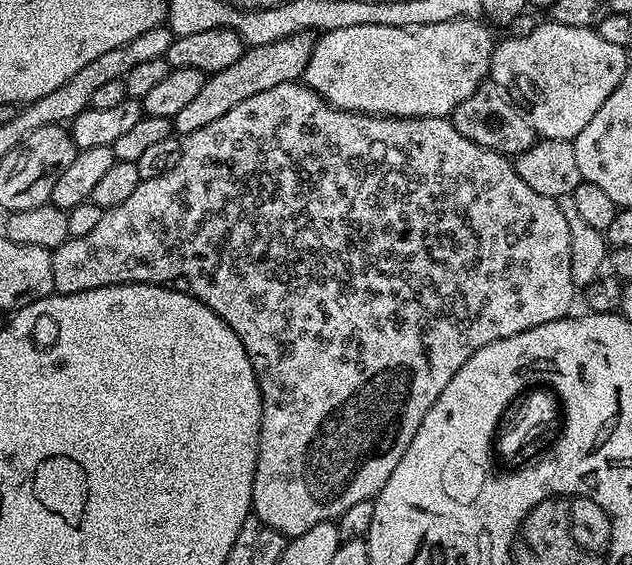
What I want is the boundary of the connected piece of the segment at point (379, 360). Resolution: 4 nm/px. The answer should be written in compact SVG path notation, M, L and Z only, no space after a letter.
M290 81L290 82L289 82L289 83L281 83L281 84L280 84L280 85L278 85L278 87L273 87L273 88L271 88L271 90L269 90L269 91L261 91L261 92L259 92L259 93L258 93L258 94L257 94L257 95L252 95L252 96L251 96L251 98L250 98L250 99L245 99L245 103L237 103L237 107L233 107L233 111L228 111L228 112L227 112L227 114L226 114L226 115L221 115L221 119L216 119L216 121L215 121L215 122L213 122L213 123L209 123L209 127L201 127L201 128L200 128L200 129L198 129L198 130L197 130L197 131L193 131L193 132L192 132L192 133L189 133L189 134L186 134L186 136L184 136L184 137L183 137L183 138L182 138L182 143L183 143L183 150L182 150L182 151L181 151L181 159L180 159L180 160L179 160L179 161L178 161L178 163L177 163L177 167L173 167L173 171L169 171L169 175L161 175L161 179L149 179L149 180L148 180L148 181L140 181L140 182L139 182L139 186L138 186L138 187L137 187L137 191L133 191L133 195L129 195L129 199L125 199L125 203L121 203L121 204L120 204L120 205L118 205L118 206L117 206L117 207L113 207L113 208L112 208L112 209L104 209L104 211L103 211L103 214L102 214L102 215L101 215L101 220L99 220L99 221L98 221L98 223L97 223L97 227L93 227L93 231L89 231L89 235L81 235L81 236L80 236L80 237L68 237L68 238L67 238L67 241L66 241L66 242L65 242L65 243L61 243L61 247L57 247L57 248L56 248L56 249L54 249L54 250L53 250L53 252L52 252L52 255L51 255L51 258L52 258L52 259L53 259L53 283L54 283L54 284L55 284L55 292L57 292L57 293L76 293L76 292L77 292L77 291L93 291L93 287L105 287L105 286L106 286L106 285L124 285L124 284L125 284L125 283L149 283L149 284L150 284L150 285L165 285L165 284L168 284L168 283L179 283L179 280L183 280L183 281L184 281L184 283L183 283L183 282L182 282L182 284L183 284L183 285L184 285L184 286L186 286L186 288L187 288L187 289L188 289L188 290L190 290L190 292L191 292L191 293L192 293L192 294L193 294L193 295L194 295L194 297L195 297L195 298L197 298L197 300L198 300L198 301L200 301L200 302L201 302L201 303L205 303L205 304L206 304L206 305L208 305L208 307L209 307L209 308L210 308L210 309L212 309L212 311L213 311L213 312L214 312L214 313L216 313L216 314L217 314L217 315L218 315L218 316L219 316L219 317L220 317L220 318L221 318L221 320L222 320L222 321L224 321L224 323L225 323L225 324L227 324L227 325L228 325L228 326L229 326L229 328L230 328L230 329L231 329L231 330L233 330L233 331L234 331L234 332L235 332L235 333L236 333L236 335L237 335L237 336L239 336L239 338L240 338L240 339L241 339L241 343L242 343L242 344L243 344L243 346L244 346L244 347L245 347L245 351L246 351L246 352L247 352L247 354L248 354L248 355L249 355L249 363L250 363L250 364L251 364L251 366L252 366L252 367L253 367L253 371L254 371L254 372L255 372L255 378L256 378L256 379L257 379L257 383L258 383L258 384L259 384L259 390L260 390L260 391L261 391L261 399L262 399L262 400L263 400L263 414L262 414L262 415L261 415L261 427L260 427L260 428L259 428L259 454L258 454L258 455L257 455L257 463L256 463L256 464L255 464L255 474L254 474L254 475L253 475L253 491L252 491L252 492L251 492L251 507L252 507L252 510L253 510L253 513L254 513L254 515L256 515L256 517L258 517L258 518L259 518L259 520L260 520L260 521L261 521L261 522L262 522L262 524L263 524L263 525L264 525L264 526L266 526L266 528L269 528L269 529L276 529L276 530L277 530L277 531L278 531L278 532L281 532L281 533L283 533L283 534L284 534L284 536L285 536L285 537L286 537L286 538L288 538L288 539L290 539L290 538L292 538L292 537L296 537L296 536L297 536L297 535L305 535L305 531L309 531L309 527L313 527L313 526L314 526L314 525L316 525L316 524L317 524L317 523L321 523L321 522L322 522L322 521L335 521L335 520L336 520L336 519L338 519L338 517L339 517L339 516L341 516L341 515L342 515L342 514L343 514L343 513L344 513L344 512L345 512L345 511L349 511L349 507L353 507L353 503L361 503L361 502L362 502L362 501L369 501L369 500L372 500L372 499L374 499L374 498L376 498L376 497L378 497L378 496L379 496L379 492L380 492L380 491L381 491L381 490L382 490L382 489L383 489L383 488L384 488L384 487L385 487L385 483L386 483L386 482L387 482L387 480L388 480L388 479L389 479L389 475L393 475L393 467L397 467L397 463L398 463L398 462L399 462L399 460L400 460L400 459L401 459L401 455L402 455L402 454L403 454L403 452L405 452L405 450L406 450L406 449L407 449L407 448L408 448L408 447L409 447L409 443L410 443L410 442L411 442L411 440L412 440L412 439L413 439L413 435L414 435L414 434L415 434L415 432L416 432L416 431L417 431L417 427L418 427L418 426L419 426L419 424L420 424L420 423L421 423L421 419L425 419L425 415L426 415L426 414L427 414L427 412L428 412L428 411L429 411L429 407L433 407L433 403L434 403L434 402L435 402L435 401L436 401L436 400L437 400L437 399L438 399L438 397L439 397L439 396L440 396L440 395L441 395L441 391L442 391L442 390L443 390L443 388L444 388L444 387L445 387L445 386L446 386L446 385L447 385L447 384L448 384L448 383L449 383L449 379L453 379L453 375L457 375L457 371L458 371L458 370L459 370L459 369L460 369L460 367L462 367L462 366L463 366L463 365L464 365L464 364L465 364L465 362L466 362L466 361L468 361L468 360L469 360L469 358L471 358L471 357L472 357L472 355L474 355L474 353L475 353L475 352L477 352L477 351L478 351L478 350L479 350L479 349L480 349L480 348L481 348L481 347L485 347L485 346L486 346L486 345L488 345L488 344L489 344L489 343L493 343L493 342L494 342L494 341L496 341L496 340L497 340L497 339L509 339L509 335L517 335L517 334L518 334L518 333L520 333L520 332L521 332L521 331L529 331L529 330L530 330L530 329L532 329L532 328L533 328L533 327L541 327L541 323L553 323L553 322L554 322L554 321L556 321L556 320L557 320L557 319L561 319L561 318L562 318L562 317L566 317L566 316L568 316L568 314L570 314L570 313L571 313L571 312L572 312L572 309L571 309L571 300L573 300L573 299L574 299L574 297L575 297L575 293L577 293L577 286L576 286L576 285L575 285L575 284L573 284L573 283L572 283L572 282L571 282L571 276L570 276L570 275L569 275L569 223L565 223L565 215L561 215L561 207L560 207L560 206L559 206L559 203L558 203L558 200L556 200L556 198L554 198L554 197L546 197L546 196L545 196L545 195L537 195L537 191L533 191L533 187L529 187L529 186L528 186L528 185L527 185L527 184L526 184L526 183L525 183L525 179L521 179L521 175L517 175L517 171L516 171L516 170L515 170L515 167L514 167L514 164L512 164L512 162L511 162L511 161L510 161L510 160L508 160L508 158L507 158L507 157L506 157L506 156L504 156L504 154L501 154L501 153L498 153L498 152L497 152L497 151L493 151L493 150L492 150L492 149L482 149L482 148L481 148L481 146L480 146L480 145L478 145L478 144L477 144L477 143L473 143L473 142L472 142L472 141L470 141L470 140L469 140L469 139L465 139L465 135L461 135L461 131L457 131L457 127L456 127L456 126L455 126L455 125L452 125L452 124L451 124L451 122L450 122L450 120L448 120L448 118L447 118L447 117L376 117L376 116L374 116L374 115L372 115L372 114L370 114L370 113L350 113L350 112L349 112L349 111L345 111L345 110L344 110L344 109L338 109L338 108L337 108L337 107L333 107L333 106L332 106L332 105L331 105L331 104L330 104L330 103L328 103L328 101L327 101L327 100L325 100L325 98L324 98L324 97L318 97L318 96L317 96L317 94L315 94L315 93L314 93L314 91L312 91L312 89L311 89L311 88L309 88L309 86L307 86L307 85L305 85L305 84L302 84L302 83L300 83L300 82L299 82L299 81Z

